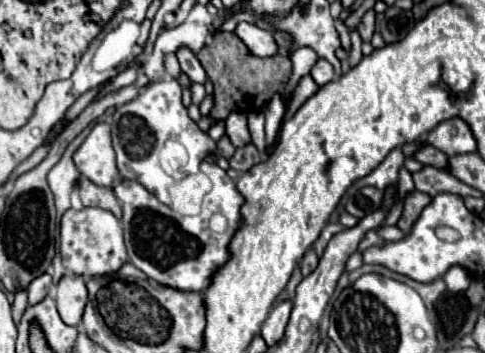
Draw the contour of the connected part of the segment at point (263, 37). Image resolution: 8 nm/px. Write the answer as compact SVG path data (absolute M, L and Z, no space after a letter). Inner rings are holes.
M241 22L237 26L235 34L245 42L245 46L249 48L249 52L253 56L265 58L265 56L275 56L279 52L279 46L277 46L273 34L267 32L267 30L261 30L261 28L253 26L253 24Z

